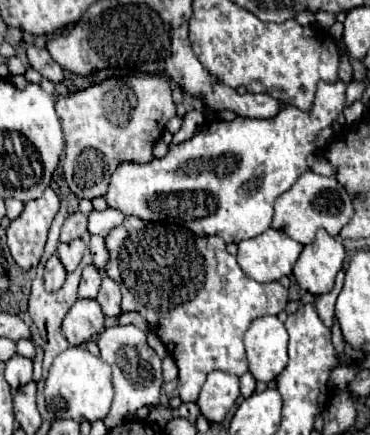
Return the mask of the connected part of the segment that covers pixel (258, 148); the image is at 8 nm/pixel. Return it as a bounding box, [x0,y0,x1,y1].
[105,82,345,244]

